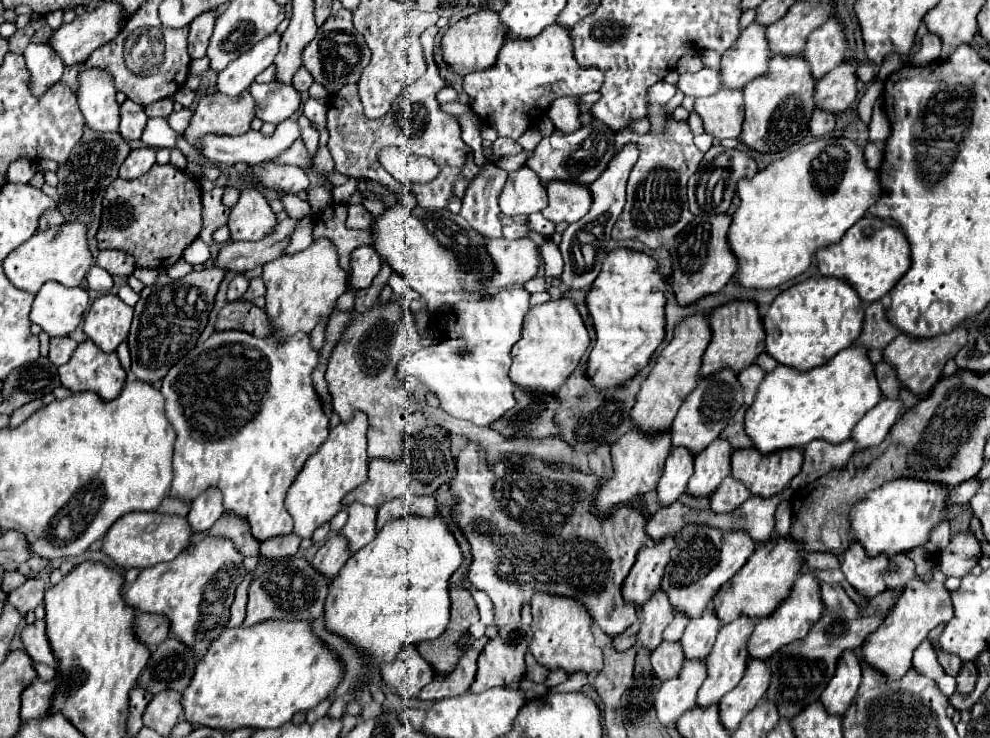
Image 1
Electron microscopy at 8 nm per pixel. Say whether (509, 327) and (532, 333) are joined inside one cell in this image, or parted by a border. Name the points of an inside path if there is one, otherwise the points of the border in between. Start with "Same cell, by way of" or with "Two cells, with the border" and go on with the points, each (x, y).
Two cells, with the border (515, 385), (509, 377), (512, 363), (511, 351), (513, 345), (520, 341), (524, 318), (530, 307)

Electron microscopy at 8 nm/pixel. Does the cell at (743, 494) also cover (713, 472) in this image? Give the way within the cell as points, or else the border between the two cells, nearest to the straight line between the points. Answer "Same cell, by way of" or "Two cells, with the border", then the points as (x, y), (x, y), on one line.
Two cells, with the border (708, 498), (719, 487), (725, 477), (732, 475)

